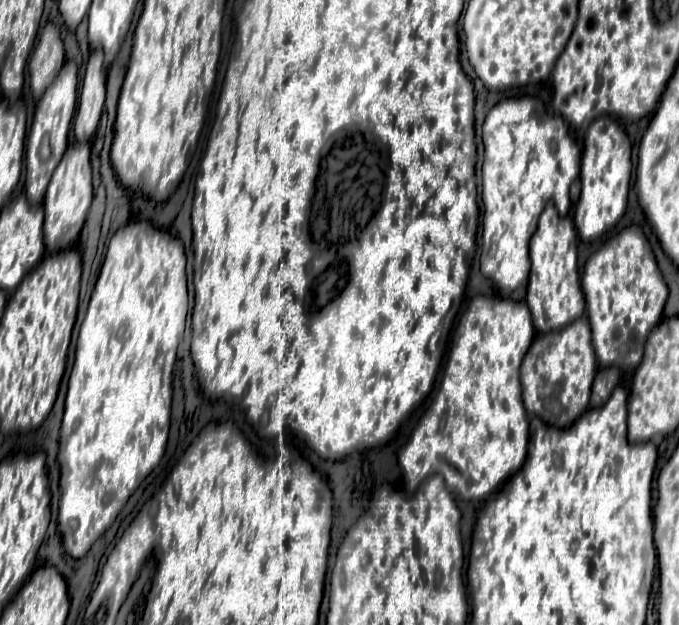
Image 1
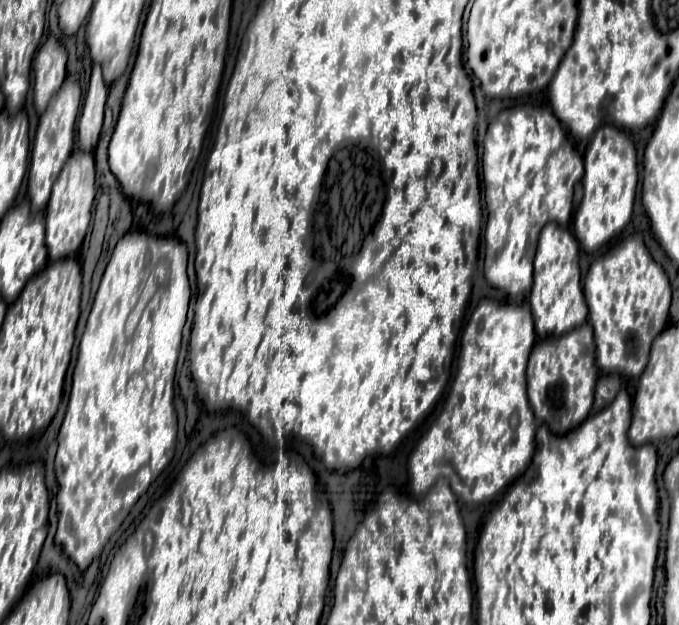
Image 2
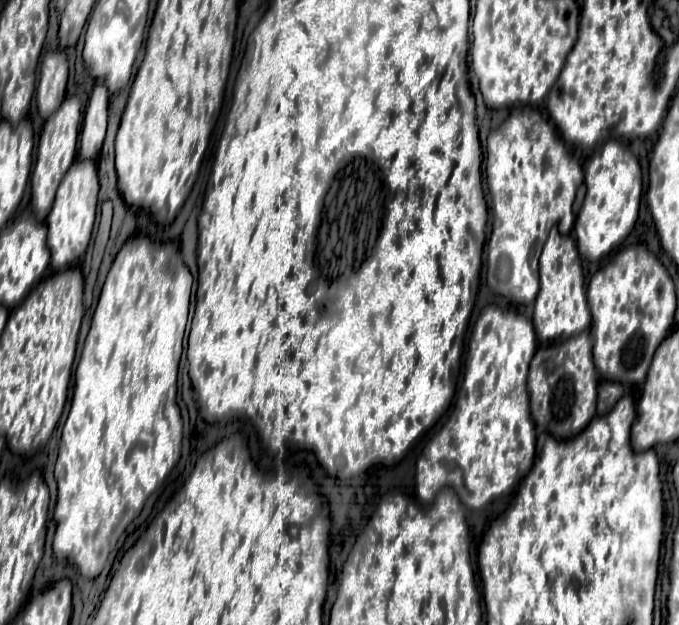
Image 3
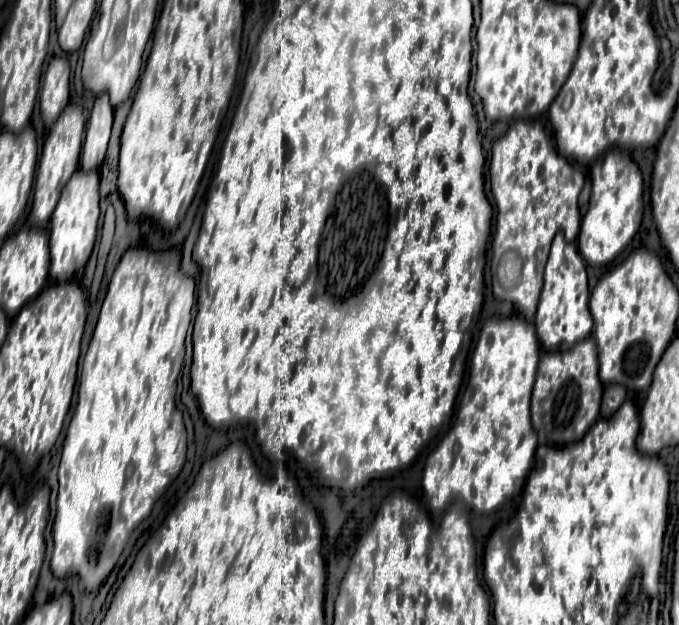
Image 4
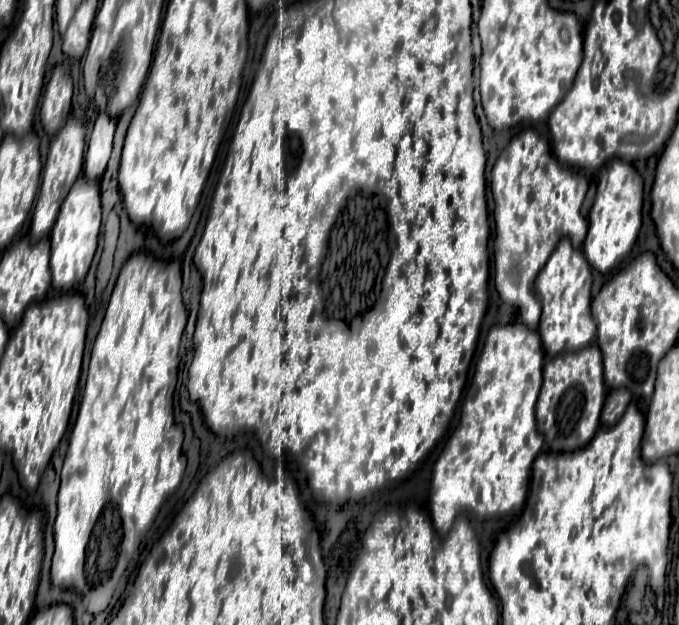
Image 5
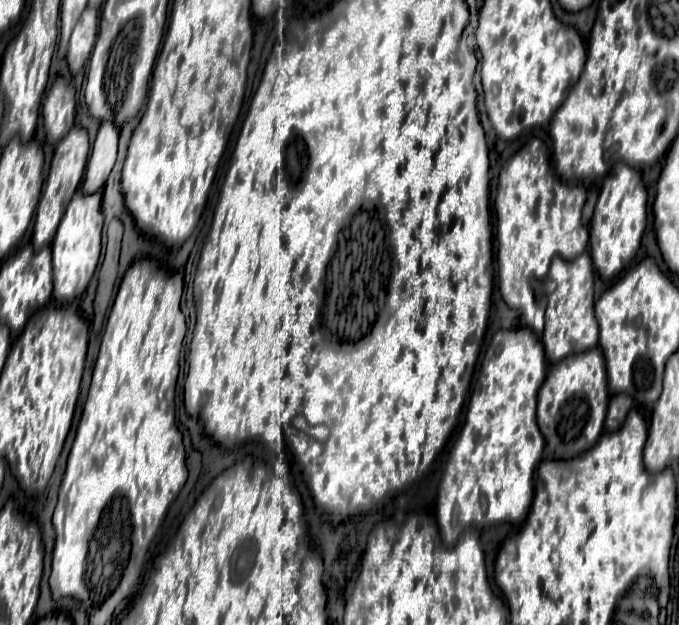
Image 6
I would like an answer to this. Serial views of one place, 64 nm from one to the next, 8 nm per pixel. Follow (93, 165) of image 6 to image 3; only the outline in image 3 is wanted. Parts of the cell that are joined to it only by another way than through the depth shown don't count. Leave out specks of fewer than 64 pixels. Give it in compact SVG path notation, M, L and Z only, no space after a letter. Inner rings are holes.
M94 84L82 118L80 158L96 158L102 148L108 124L108 98L108 88L104 88L104 84Z

